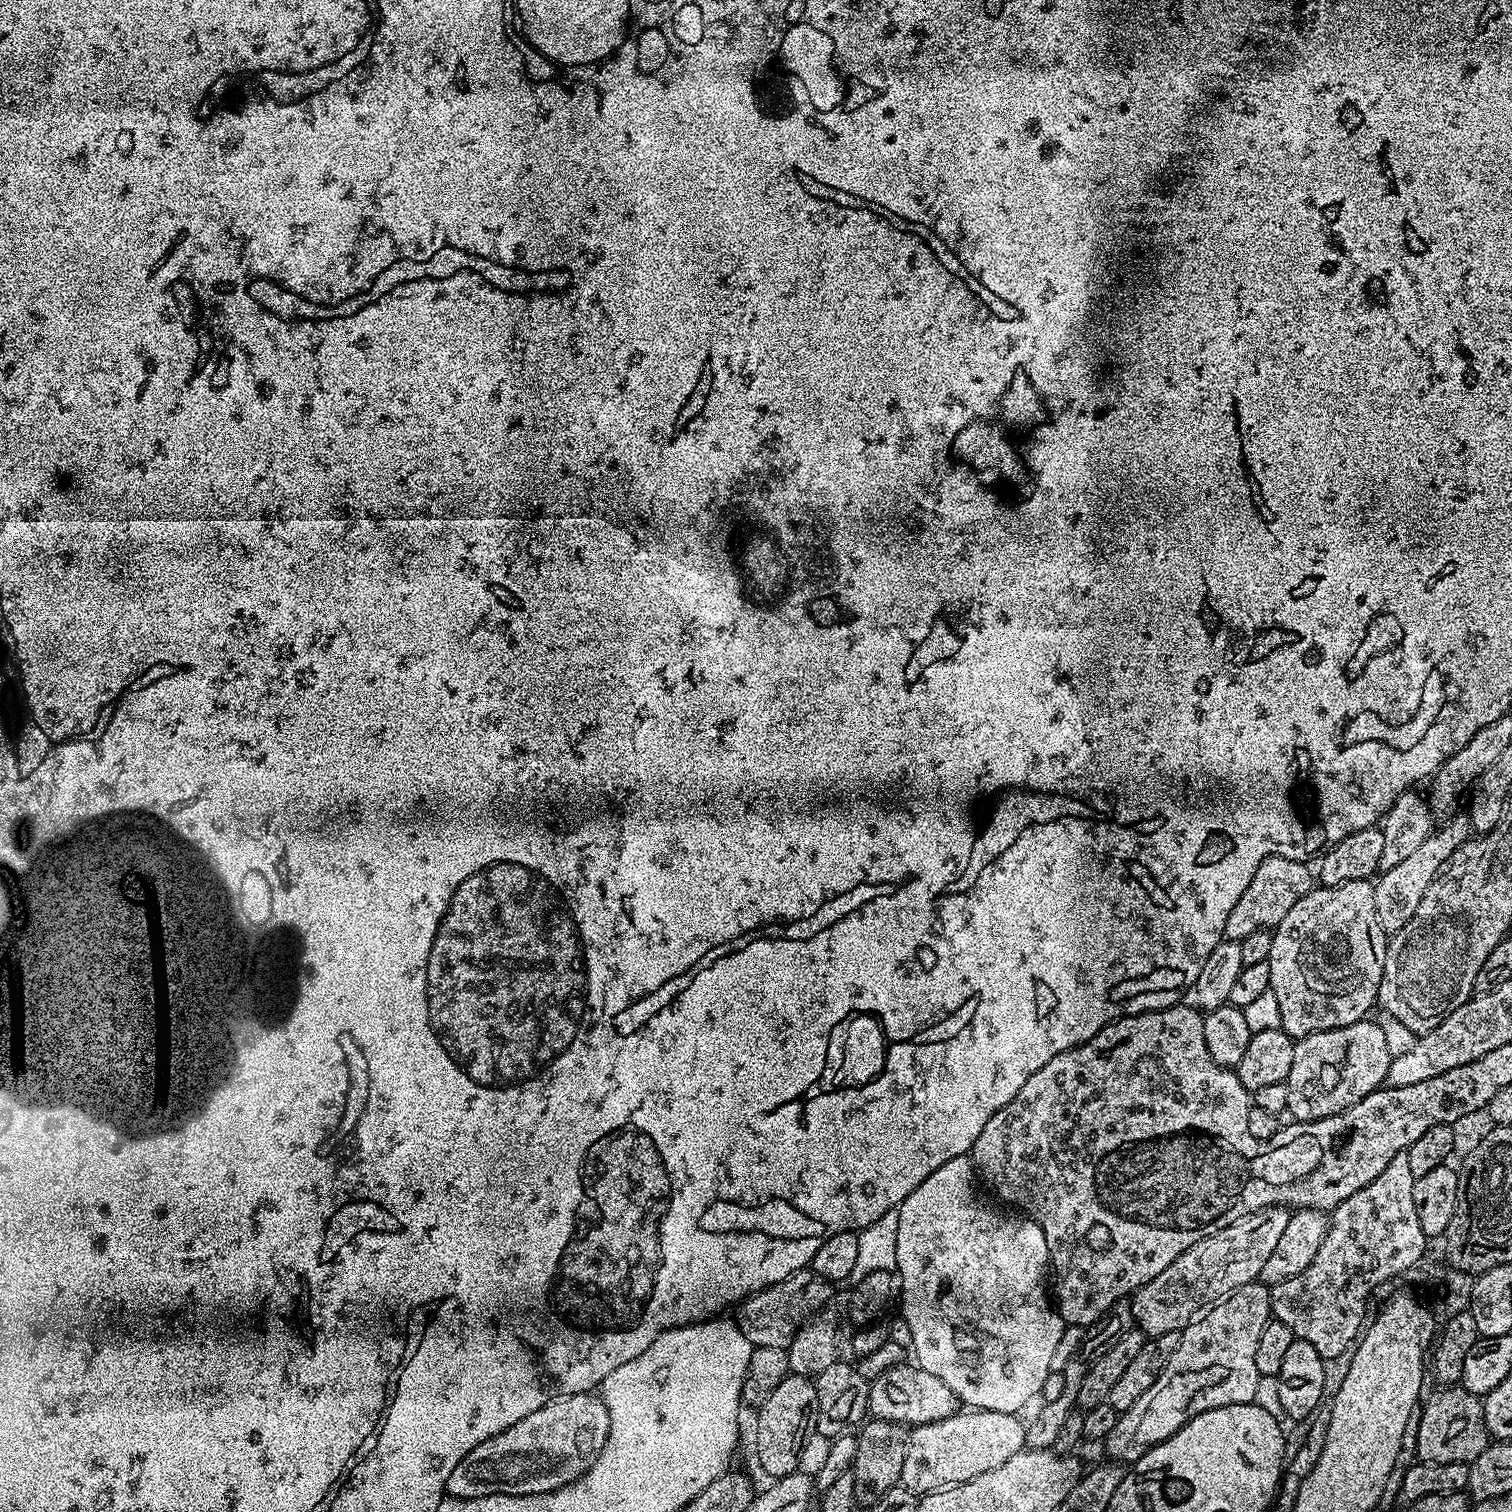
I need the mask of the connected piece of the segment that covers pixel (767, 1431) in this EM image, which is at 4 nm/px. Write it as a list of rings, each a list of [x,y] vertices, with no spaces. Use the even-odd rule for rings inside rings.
[[[789,1374],[758,1406],[756,1416],[756,1460],[768,1478],[788,1476],[801,1467],[804,1439],[814,1424],[816,1386],[807,1376]]]

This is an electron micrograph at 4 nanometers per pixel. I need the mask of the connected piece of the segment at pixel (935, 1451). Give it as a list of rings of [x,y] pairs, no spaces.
[[[958,1410],[950,1418],[942,1418],[938,1422],[915,1425],[908,1433],[906,1442],[906,1458],[902,1458],[902,1474],[900,1484],[917,1494],[937,1492],[940,1488],[953,1488],[956,1484],[965,1484],[978,1474],[986,1474],[986,1470],[994,1470],[1002,1466],[1002,1462],[1010,1462],[1014,1454],[1025,1451],[1025,1421],[1011,1412],[986,1412],[983,1410]]]

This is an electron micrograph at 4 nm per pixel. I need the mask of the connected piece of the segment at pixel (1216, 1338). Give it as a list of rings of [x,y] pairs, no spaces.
[[[1253,1282],[1242,1286],[1232,1295],[1225,1296],[1223,1300],[1201,1312],[1195,1320],[1191,1320],[1180,1332],[1178,1350],[1174,1350],[1170,1362],[1164,1367],[1154,1386],[1150,1386],[1150,1390],[1146,1390],[1146,1394],[1142,1394],[1142,1398],[1138,1398],[1138,1402],[1130,1406],[1130,1410],[1117,1415],[1114,1430],[1110,1430],[1106,1441],[1108,1452],[1112,1455],[1109,1457],[1116,1462],[1141,1460],[1155,1444],[1171,1438],[1182,1425],[1198,1414],[1215,1408],[1253,1403],[1255,1383],[1260,1378],[1254,1366],[1254,1349],[1258,1346],[1258,1334],[1262,1326],[1266,1326],[1271,1316],[1272,1293],[1269,1285]]]

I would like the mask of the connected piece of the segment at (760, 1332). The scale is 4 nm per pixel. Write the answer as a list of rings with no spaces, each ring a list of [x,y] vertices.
[[[805,1270],[795,1272],[790,1278],[778,1282],[760,1292],[753,1292],[747,1300],[739,1305],[738,1323],[742,1334],[752,1343],[753,1348],[774,1346],[784,1348],[793,1334],[802,1327],[807,1320],[812,1319],[825,1306],[831,1305],[833,1281],[824,1280],[818,1273]]]

